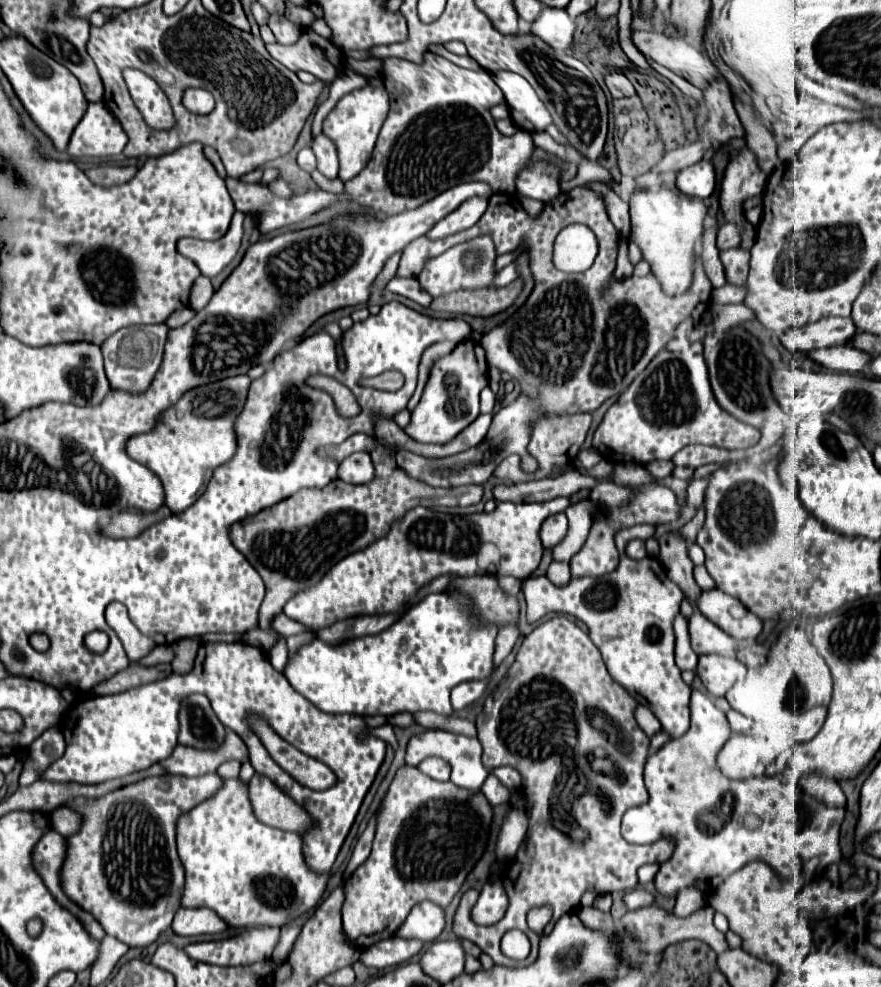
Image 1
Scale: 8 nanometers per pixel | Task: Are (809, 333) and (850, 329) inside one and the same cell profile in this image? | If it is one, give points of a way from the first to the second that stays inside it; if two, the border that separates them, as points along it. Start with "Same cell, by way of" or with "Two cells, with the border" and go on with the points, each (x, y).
Same cell, by way of (830, 337)

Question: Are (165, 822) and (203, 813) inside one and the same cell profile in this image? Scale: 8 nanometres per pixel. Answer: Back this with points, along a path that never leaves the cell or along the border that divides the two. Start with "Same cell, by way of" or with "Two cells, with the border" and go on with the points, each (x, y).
Two cells, with the border (180, 860), (177, 853), (175, 835), (178, 818), (192, 810), (194, 806), (212, 797), (218, 790), (221, 790), (224, 780)

